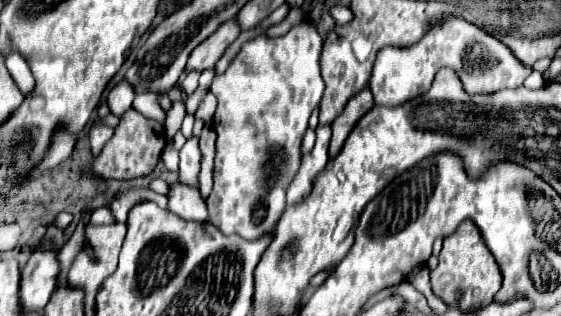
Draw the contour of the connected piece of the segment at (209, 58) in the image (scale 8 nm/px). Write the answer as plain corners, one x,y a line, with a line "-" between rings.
237,16
231,18
229,22
223,22
221,28
217,28
205,42
201,42
201,46
197,46
197,50
193,50
193,54
189,56
187,62
187,72
191,70
205,70
215,66
215,62
221,58
223,50
237,40
237,36
241,34
241,26
237,22

